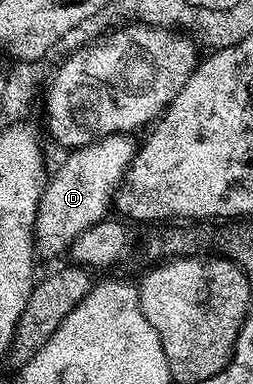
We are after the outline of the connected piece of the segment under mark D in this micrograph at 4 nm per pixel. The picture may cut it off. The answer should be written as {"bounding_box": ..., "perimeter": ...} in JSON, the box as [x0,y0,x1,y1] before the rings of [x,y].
{"bounding_box":[33,133,138,259],"perimeter":[[[127,133],[113,134],[96,139],[86,147],[70,150],[66,154],[69,156],[58,165],[57,172],[48,176],[33,230],[35,251],[40,258],[41,255],[45,259],[64,256],[77,237],[110,214],[117,191],[138,148],[132,139]]]}

